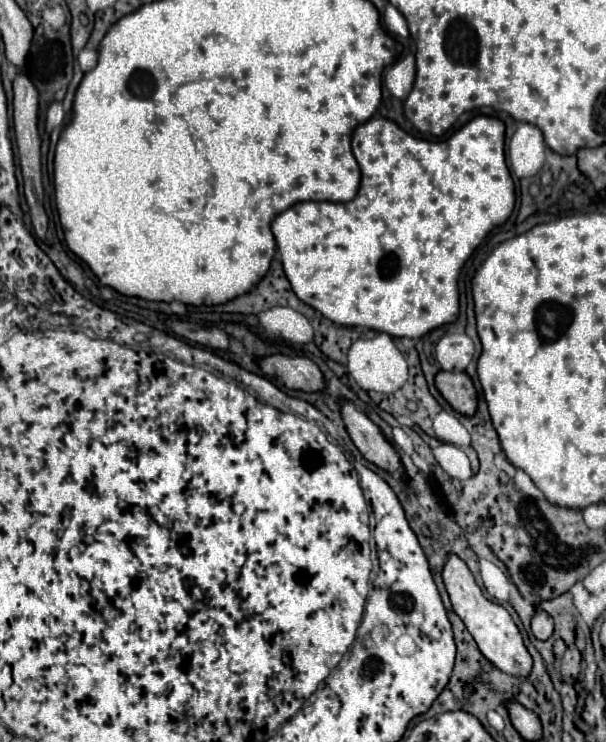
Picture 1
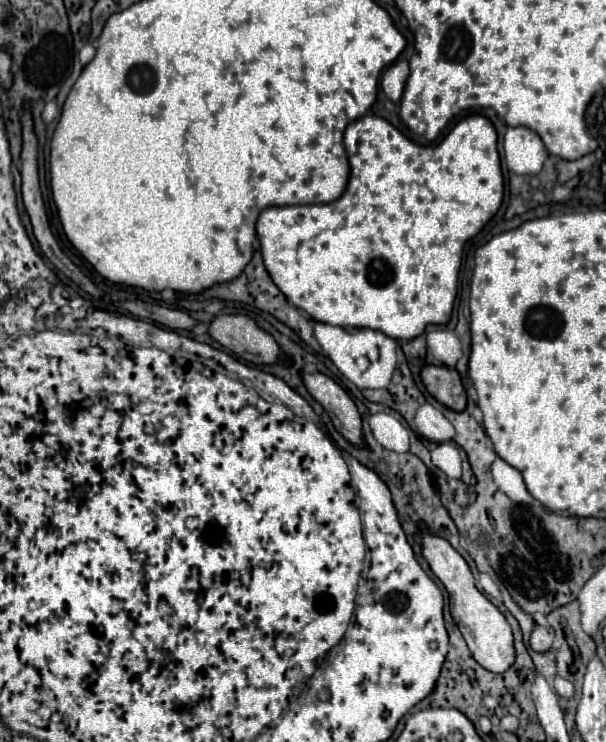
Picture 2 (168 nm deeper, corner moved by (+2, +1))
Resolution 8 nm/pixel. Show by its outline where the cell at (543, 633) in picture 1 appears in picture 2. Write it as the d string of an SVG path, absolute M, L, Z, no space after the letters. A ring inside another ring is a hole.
M536 626L530 638L530 648L534 652L548 652L554 642L554 630L548 630L544 626Z

